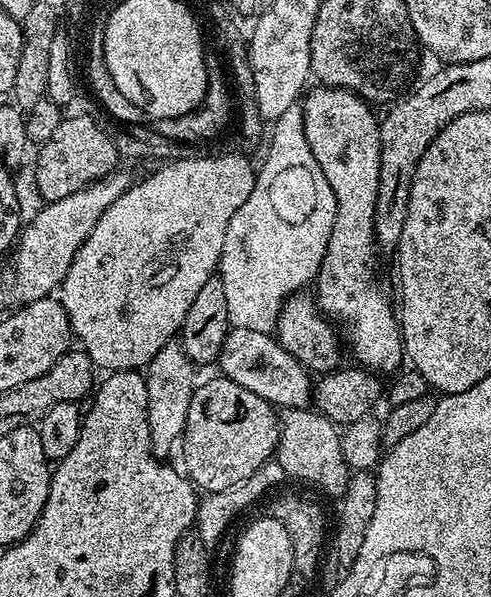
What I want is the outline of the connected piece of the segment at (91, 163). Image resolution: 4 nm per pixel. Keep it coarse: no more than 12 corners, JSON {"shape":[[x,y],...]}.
{"shape":[[89,115],[63,118],[37,148],[46,203],[119,166],[111,132]]}

